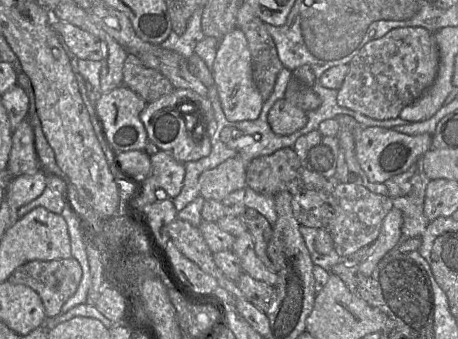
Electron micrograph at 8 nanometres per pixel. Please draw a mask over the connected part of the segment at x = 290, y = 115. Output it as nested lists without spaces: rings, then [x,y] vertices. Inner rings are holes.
[[[285,98],[277,100],[268,113],[268,123],[274,133],[290,135],[307,124],[307,113]]]

